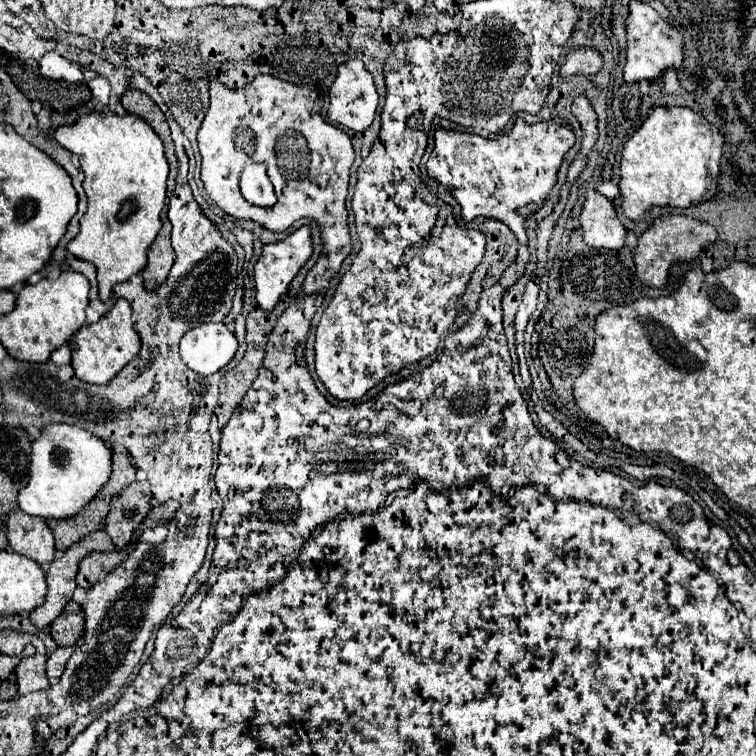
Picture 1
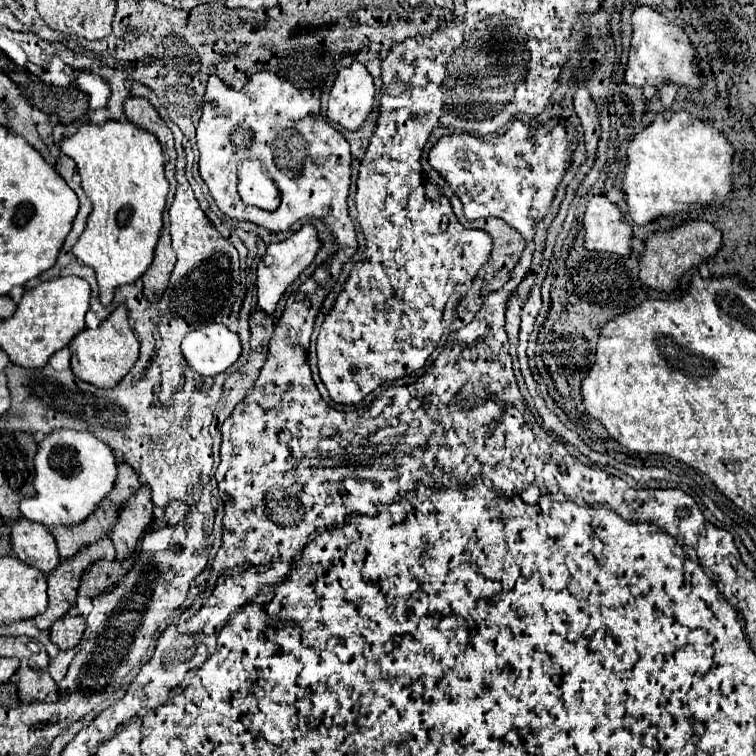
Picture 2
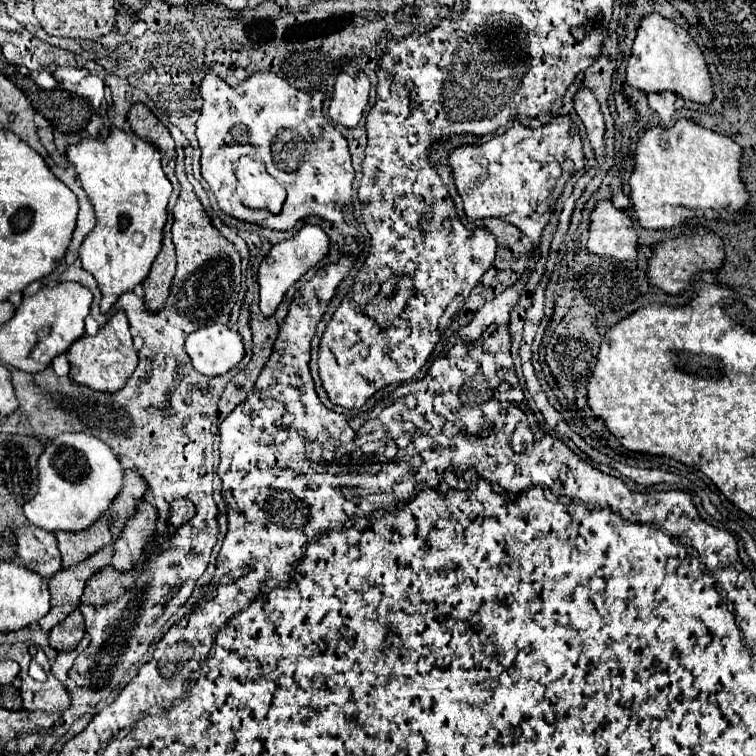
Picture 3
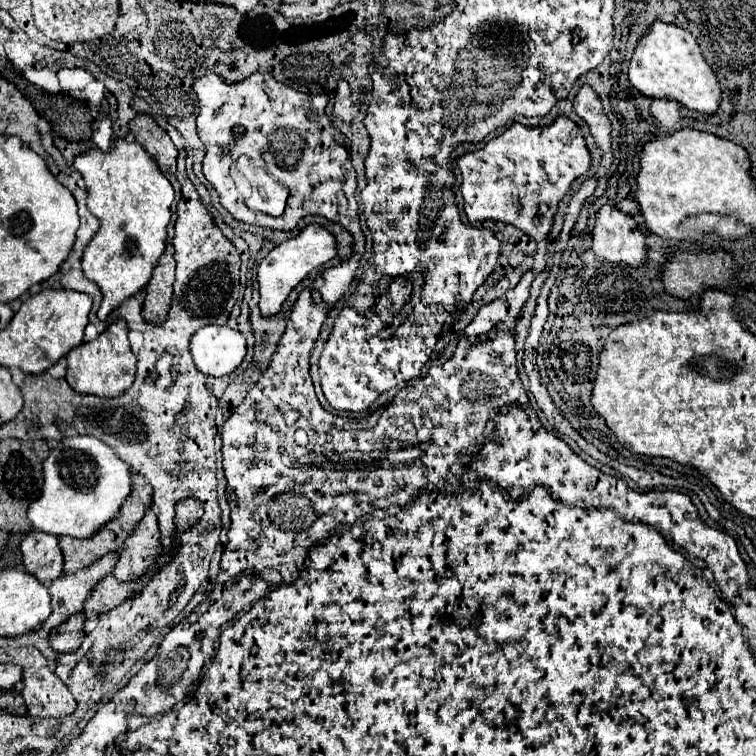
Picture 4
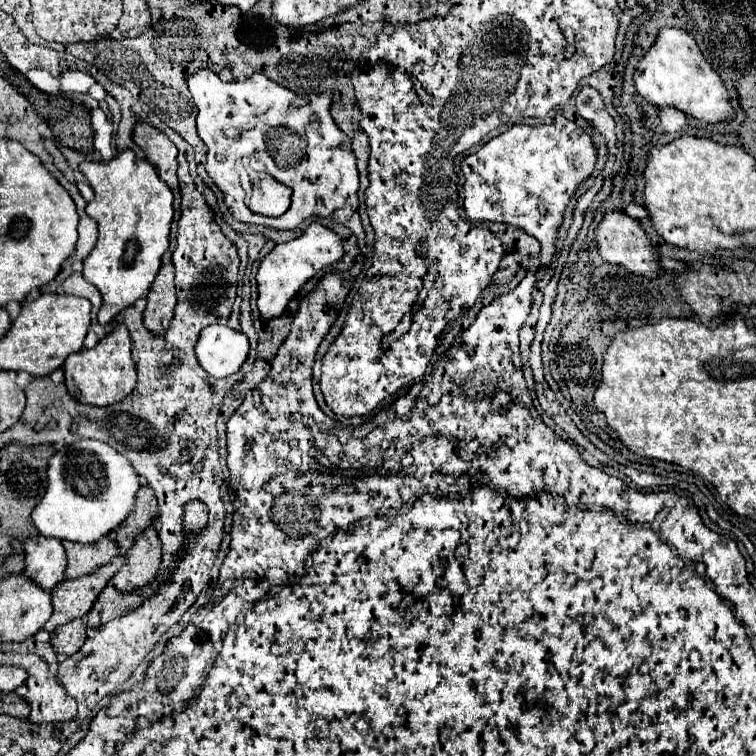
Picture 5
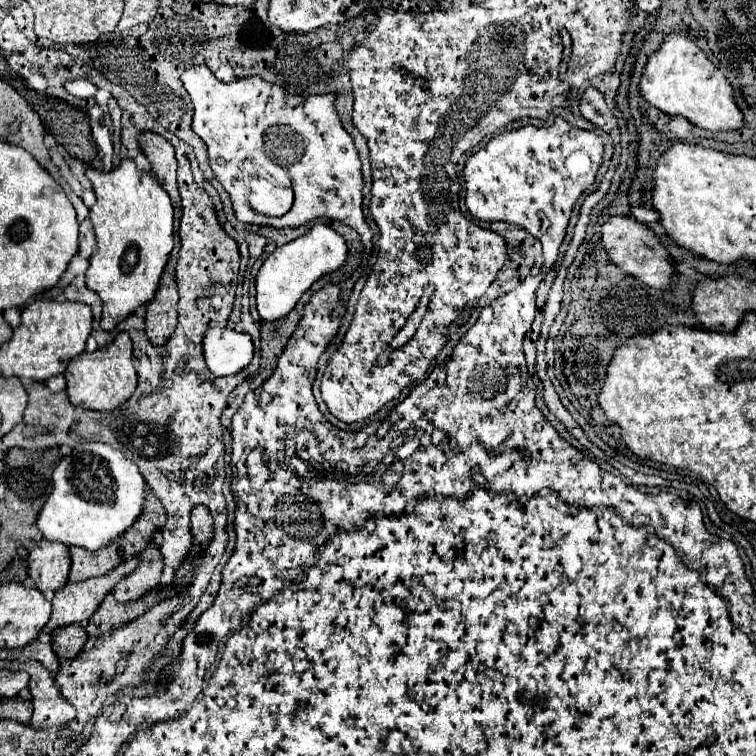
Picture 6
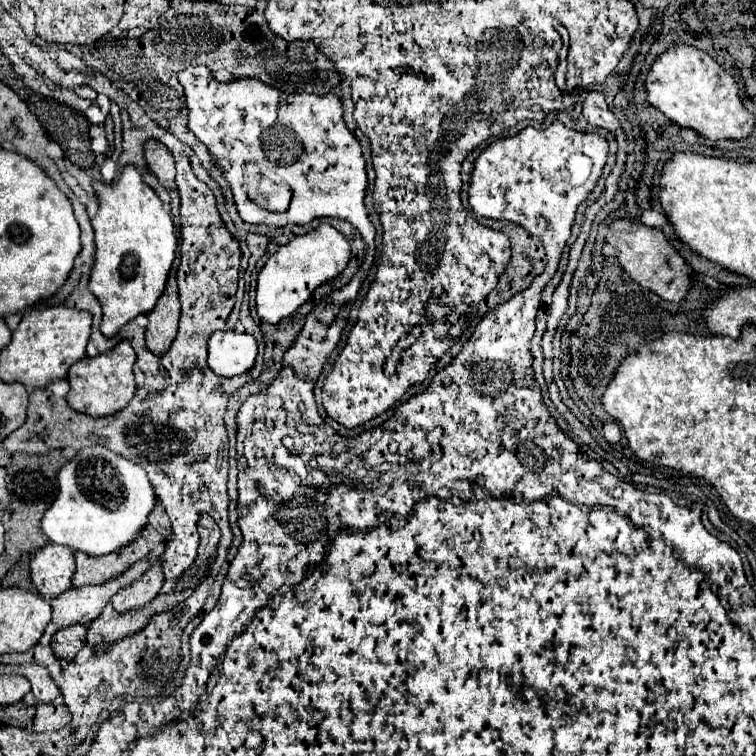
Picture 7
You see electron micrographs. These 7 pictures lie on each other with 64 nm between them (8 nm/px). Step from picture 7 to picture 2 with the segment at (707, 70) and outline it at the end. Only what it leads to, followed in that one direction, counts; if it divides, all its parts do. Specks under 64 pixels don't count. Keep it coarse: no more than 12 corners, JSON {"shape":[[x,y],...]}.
{"shape":[[648,6],[632,14],[626,84],[700,88],[696,50]]}

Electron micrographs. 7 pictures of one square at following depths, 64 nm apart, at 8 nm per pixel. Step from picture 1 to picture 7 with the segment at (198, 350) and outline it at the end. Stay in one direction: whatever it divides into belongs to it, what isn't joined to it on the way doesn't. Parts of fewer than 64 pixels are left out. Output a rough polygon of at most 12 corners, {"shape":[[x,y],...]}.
{"shape":[[234,330],[208,338],[208,366],[238,376],[254,366],[258,346]]}

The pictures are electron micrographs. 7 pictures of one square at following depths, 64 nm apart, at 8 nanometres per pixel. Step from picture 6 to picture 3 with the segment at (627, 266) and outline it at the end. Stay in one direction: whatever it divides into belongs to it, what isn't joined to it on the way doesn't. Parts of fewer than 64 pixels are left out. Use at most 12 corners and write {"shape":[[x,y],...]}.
{"shape":[[596,202],[586,248],[636,260],[638,234],[630,216]]}

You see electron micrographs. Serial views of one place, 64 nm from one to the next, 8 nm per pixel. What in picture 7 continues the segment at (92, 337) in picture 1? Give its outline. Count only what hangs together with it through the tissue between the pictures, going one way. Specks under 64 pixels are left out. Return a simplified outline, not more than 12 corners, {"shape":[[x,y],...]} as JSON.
{"shape":[[128,340],[68,370],[70,408],[108,416],[132,400]]}

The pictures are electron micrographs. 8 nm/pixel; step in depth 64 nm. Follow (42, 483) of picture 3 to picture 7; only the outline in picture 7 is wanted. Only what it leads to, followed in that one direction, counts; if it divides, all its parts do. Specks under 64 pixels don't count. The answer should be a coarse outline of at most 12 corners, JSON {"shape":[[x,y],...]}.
{"shape":[[82,448],[42,518],[52,544],[102,556],[148,522],[136,462]]}

